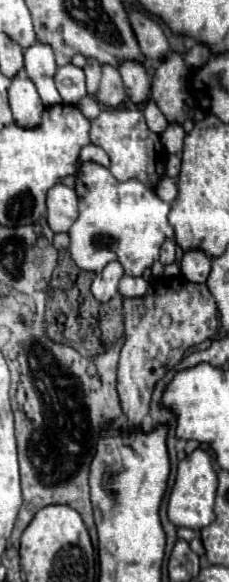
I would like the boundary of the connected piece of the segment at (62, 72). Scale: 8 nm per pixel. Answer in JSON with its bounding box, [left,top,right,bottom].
[54,63,88,105]

